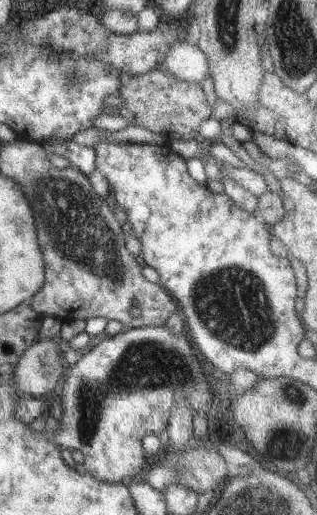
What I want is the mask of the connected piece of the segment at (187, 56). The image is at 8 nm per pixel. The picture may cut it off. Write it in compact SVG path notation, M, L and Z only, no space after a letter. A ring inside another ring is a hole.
M183 39L171 45L165 60L157 65L157 69L164 69L180 81L203 85L209 74L208 56L196 44Z

